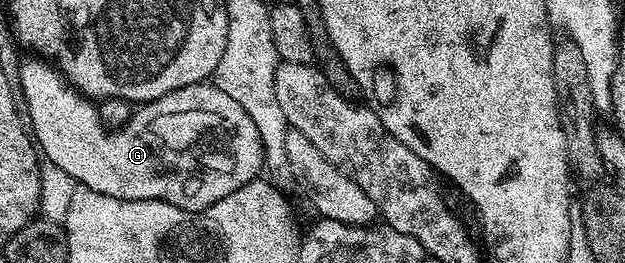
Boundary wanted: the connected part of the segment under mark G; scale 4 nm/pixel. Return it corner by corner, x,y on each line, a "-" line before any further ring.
35,60
21,63
20,85
18,81
18,93
26,110
31,136
39,152
48,156
47,164
66,172
77,185
85,185
91,191
114,199
165,201
197,213
261,176
264,148
254,119
250,119
250,115
214,83
187,85
141,104
124,126
110,131
100,118
99,108
89,98
73,89
47,60

